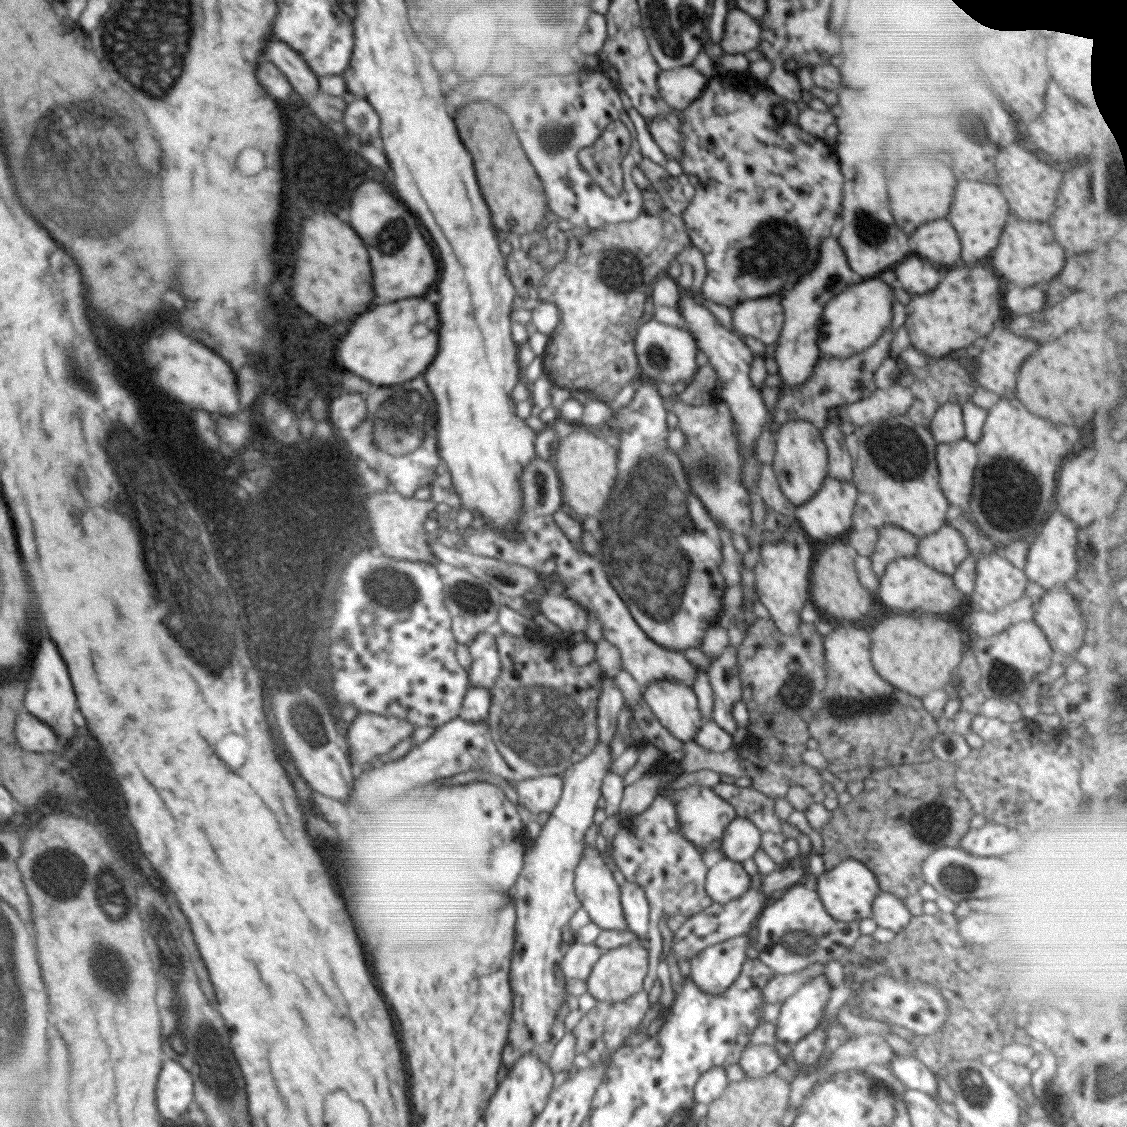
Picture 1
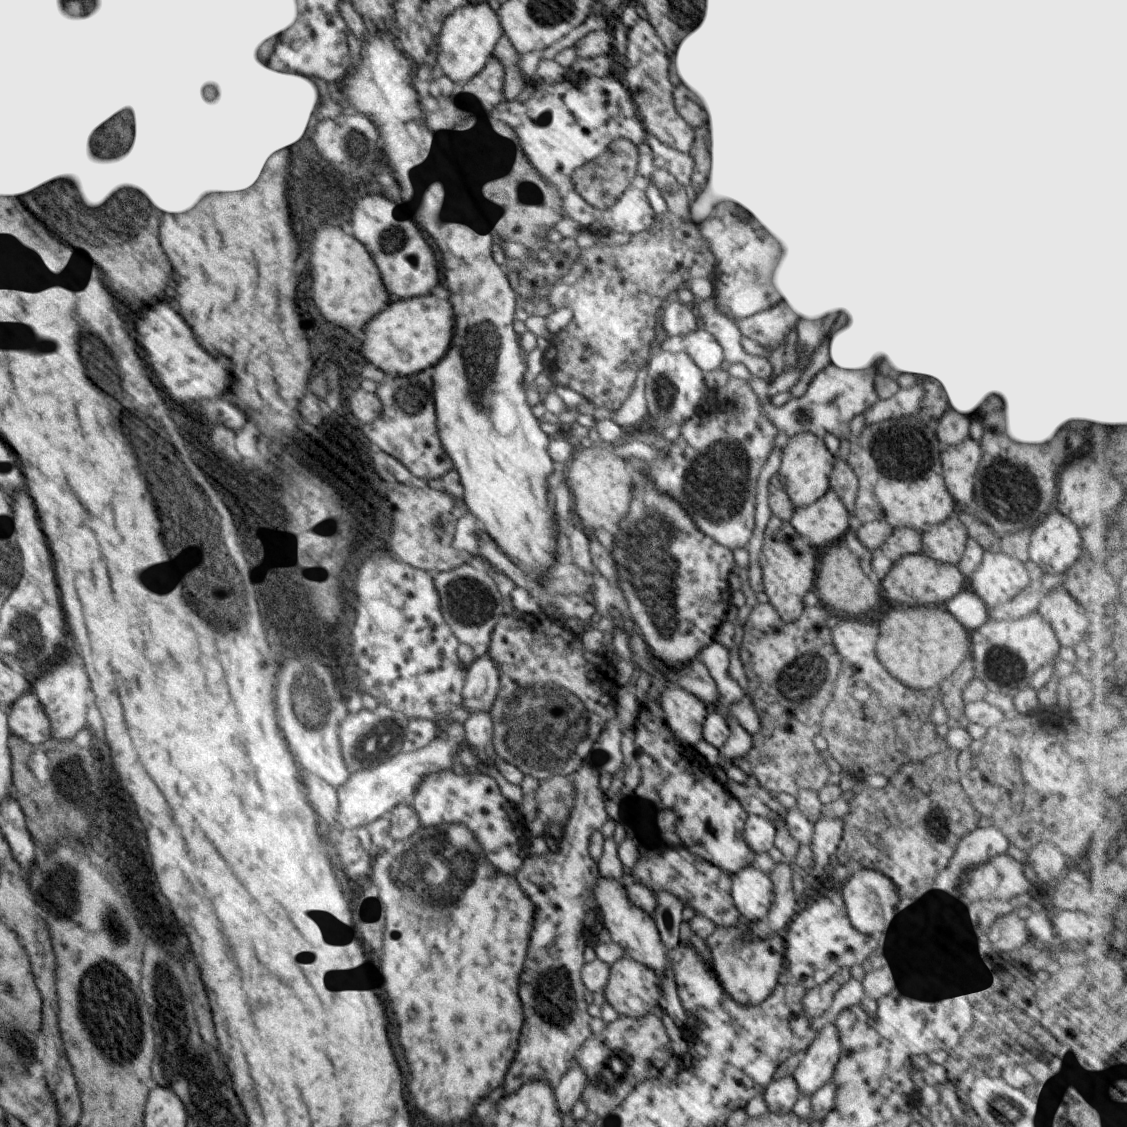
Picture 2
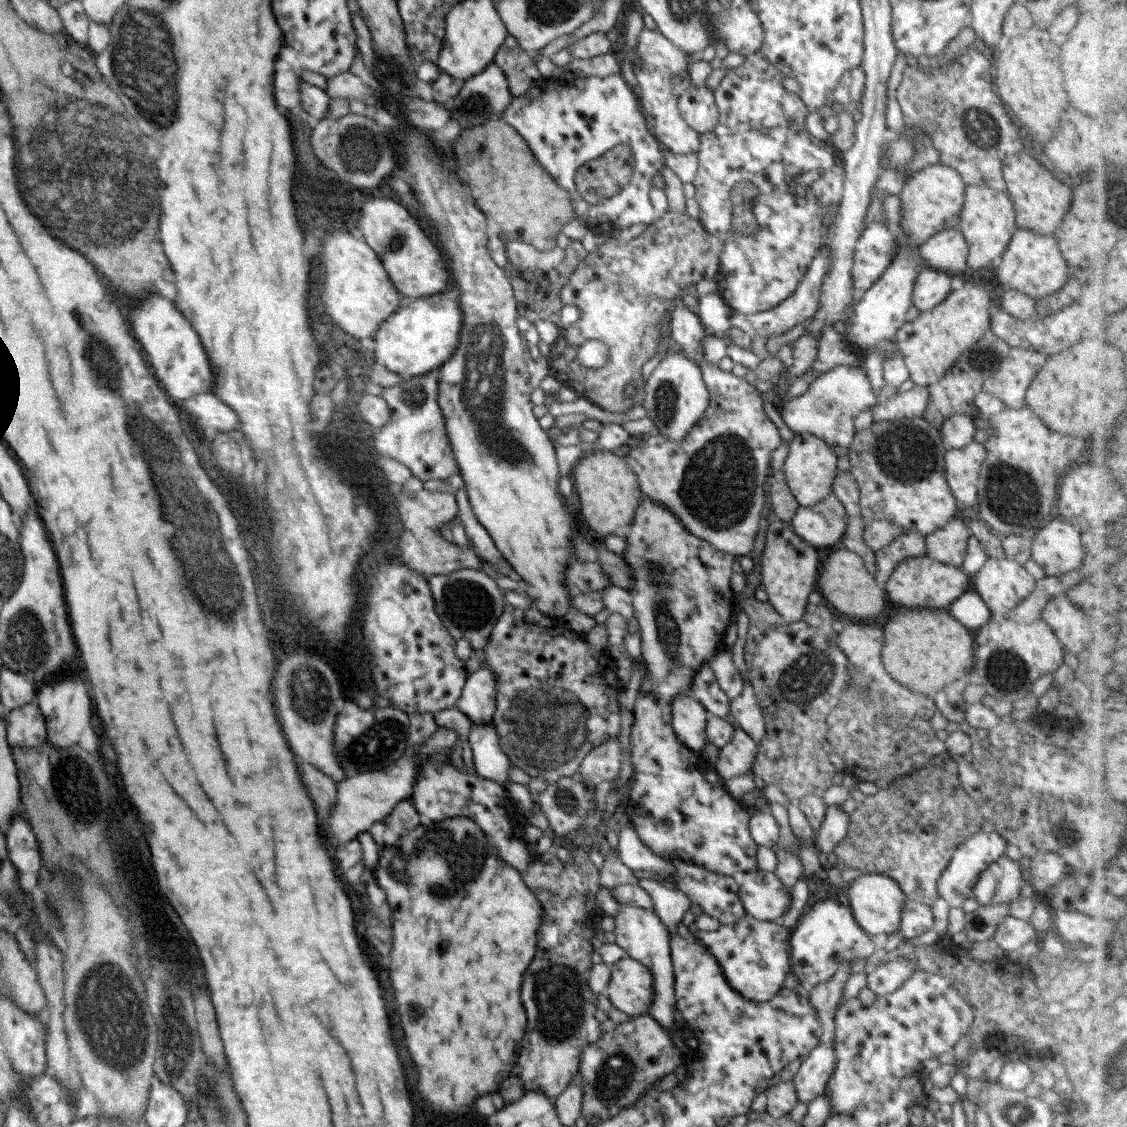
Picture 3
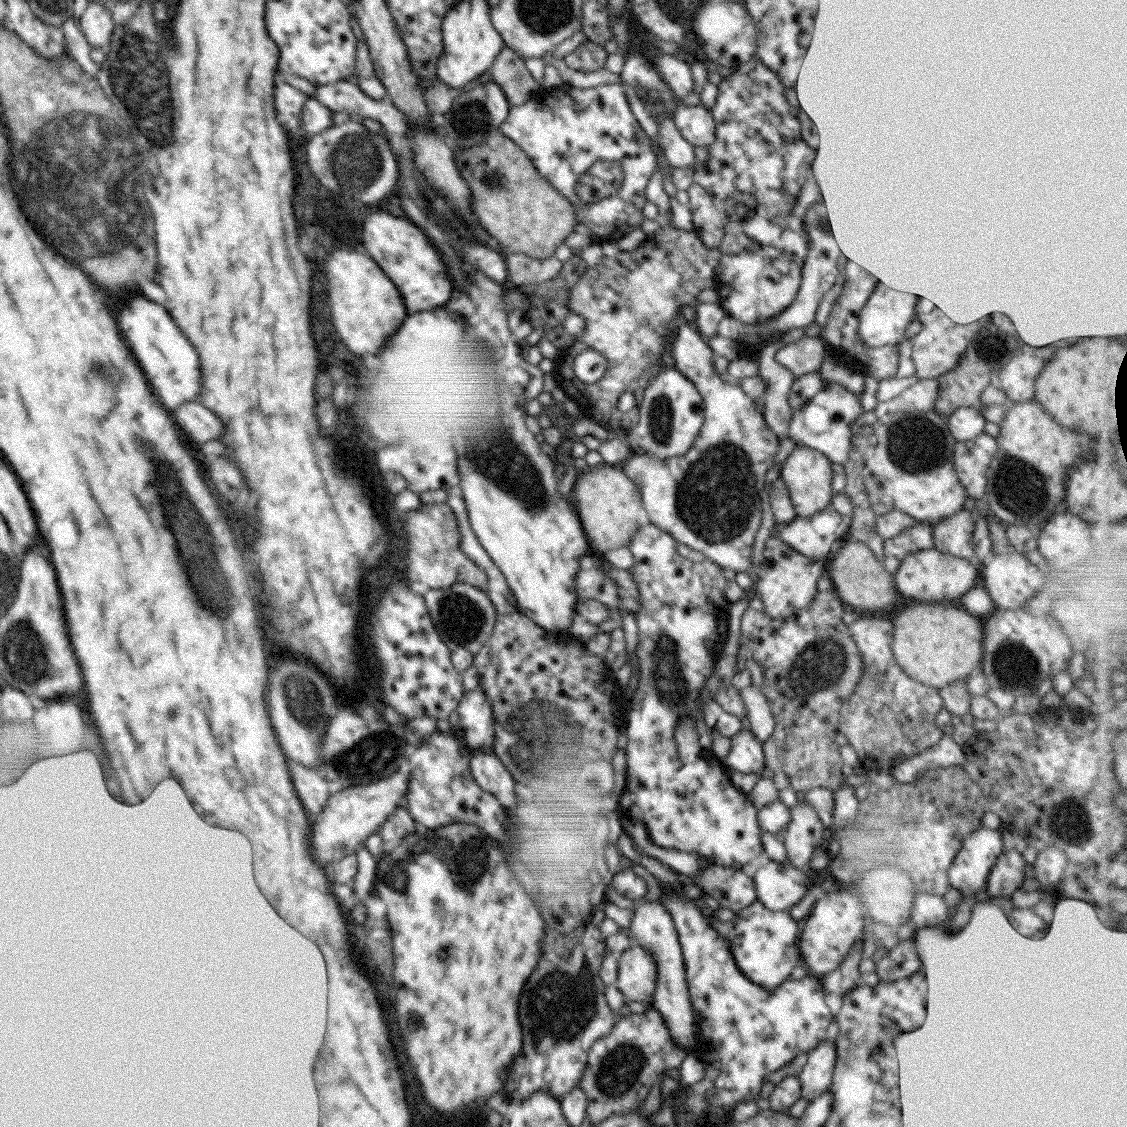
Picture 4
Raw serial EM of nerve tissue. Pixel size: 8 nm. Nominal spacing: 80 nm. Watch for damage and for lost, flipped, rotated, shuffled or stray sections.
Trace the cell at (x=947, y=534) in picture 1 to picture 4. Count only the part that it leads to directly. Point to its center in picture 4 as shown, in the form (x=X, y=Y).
(x=955, y=536)

